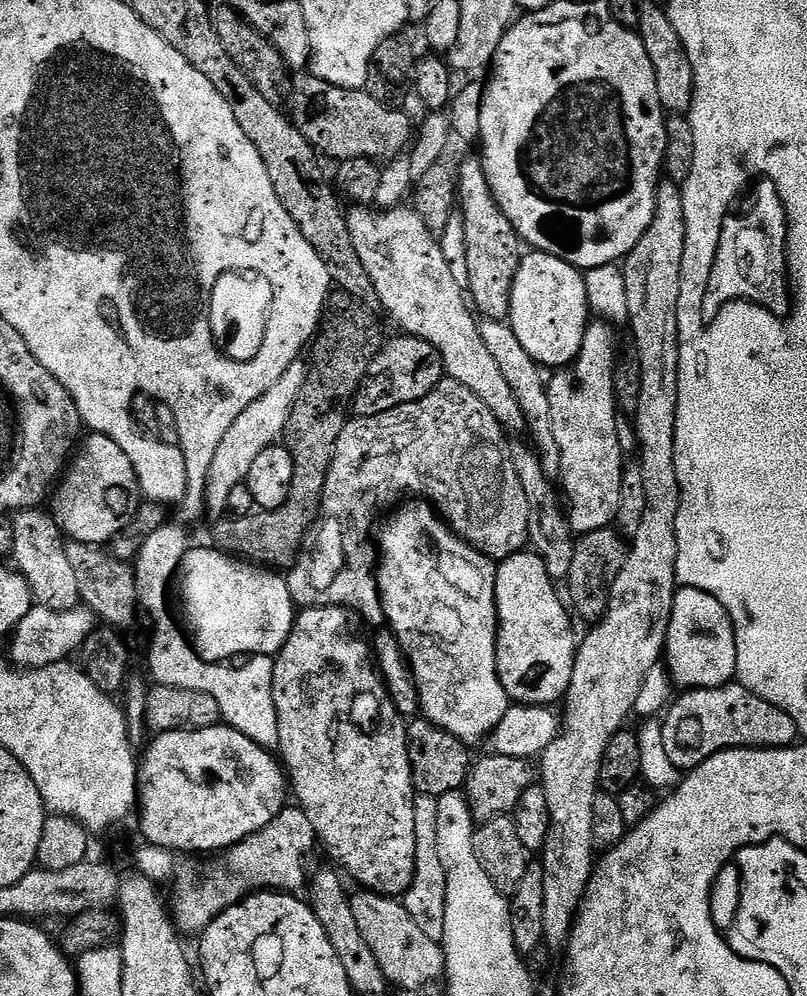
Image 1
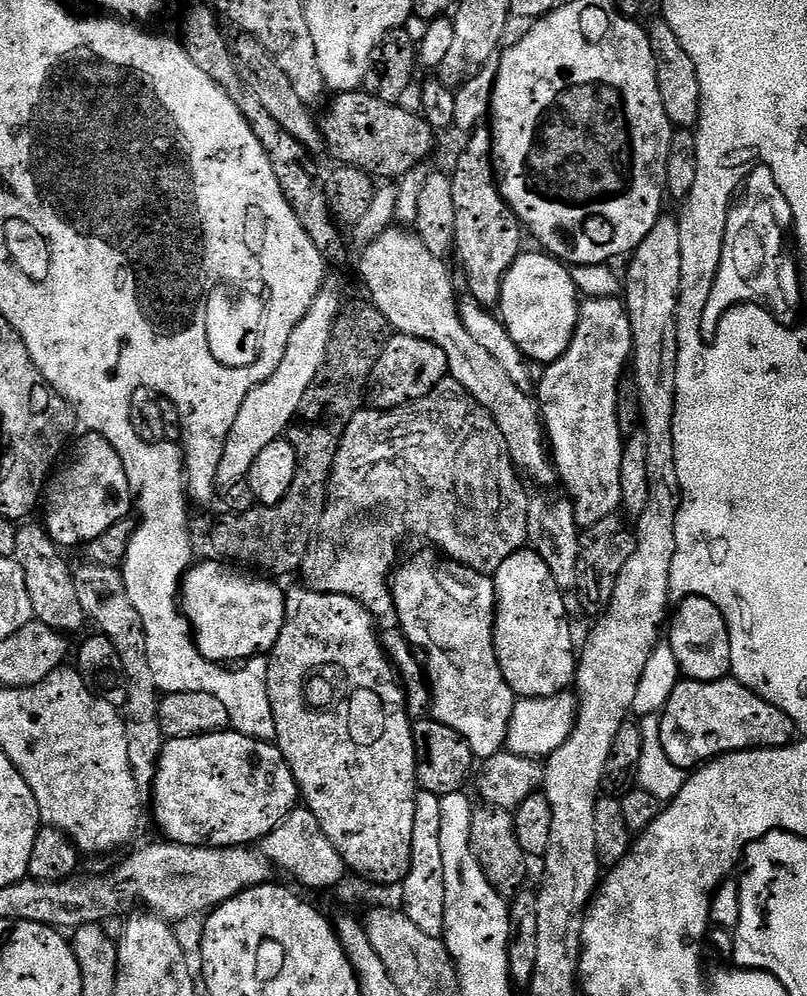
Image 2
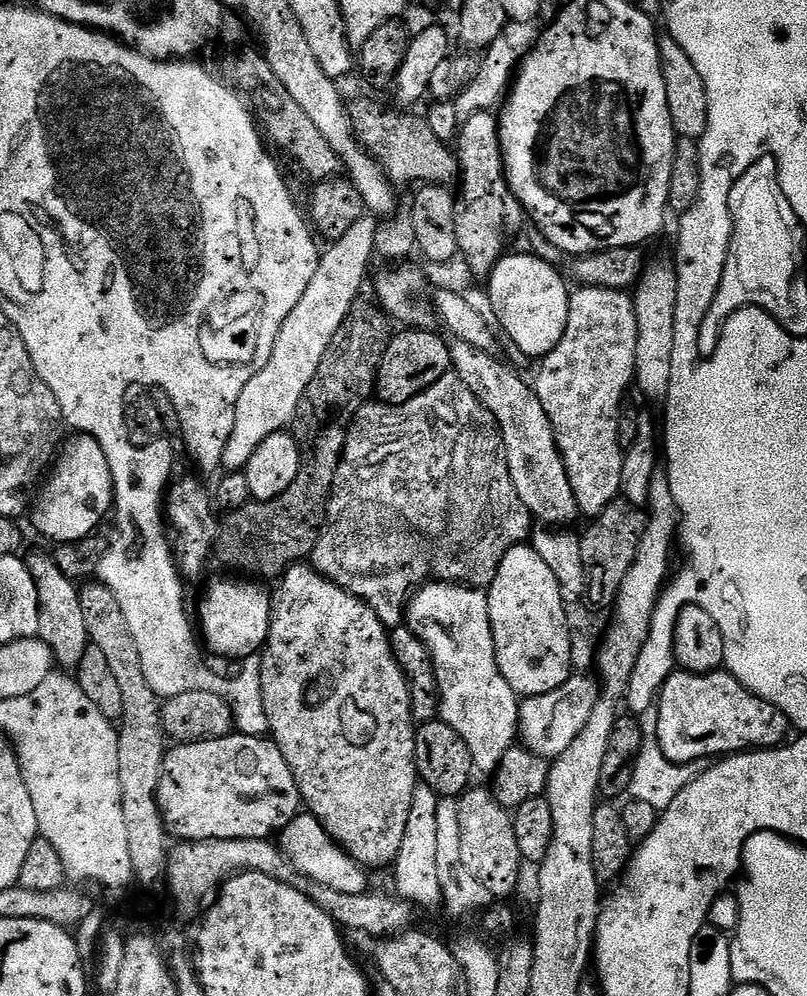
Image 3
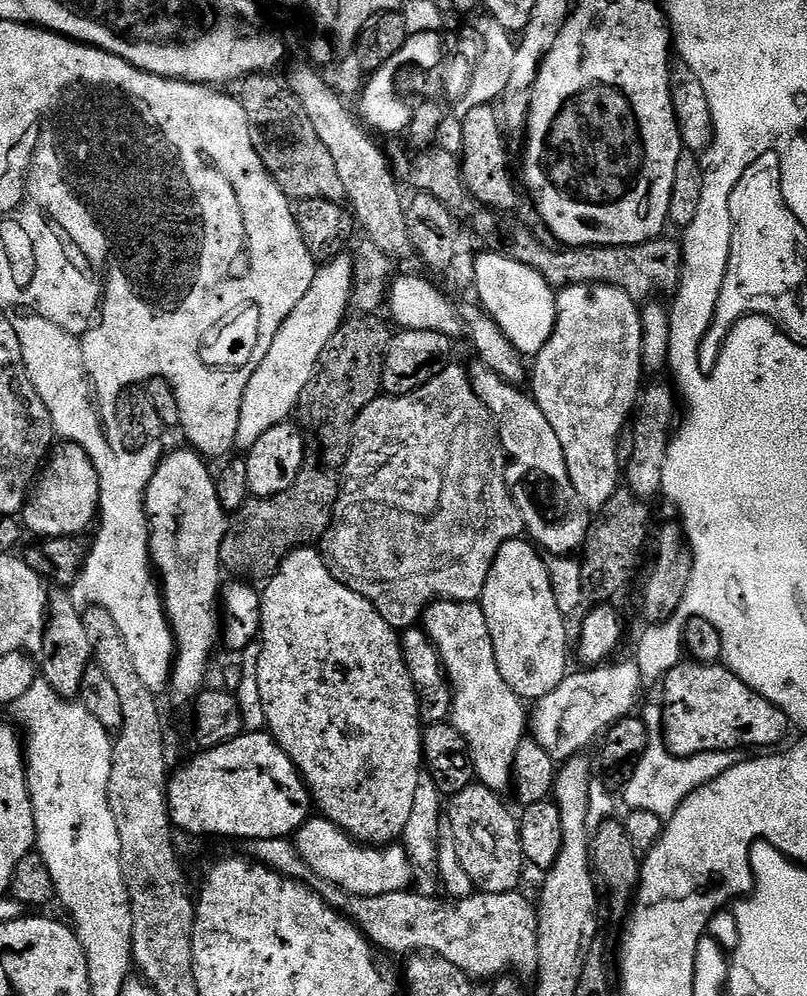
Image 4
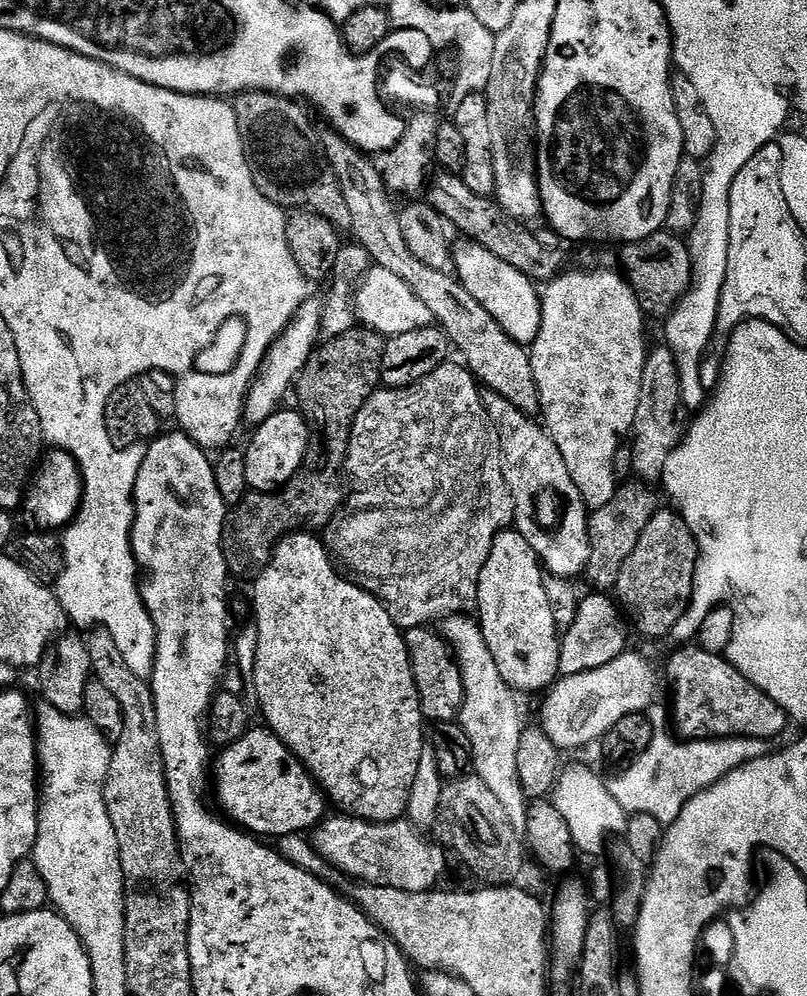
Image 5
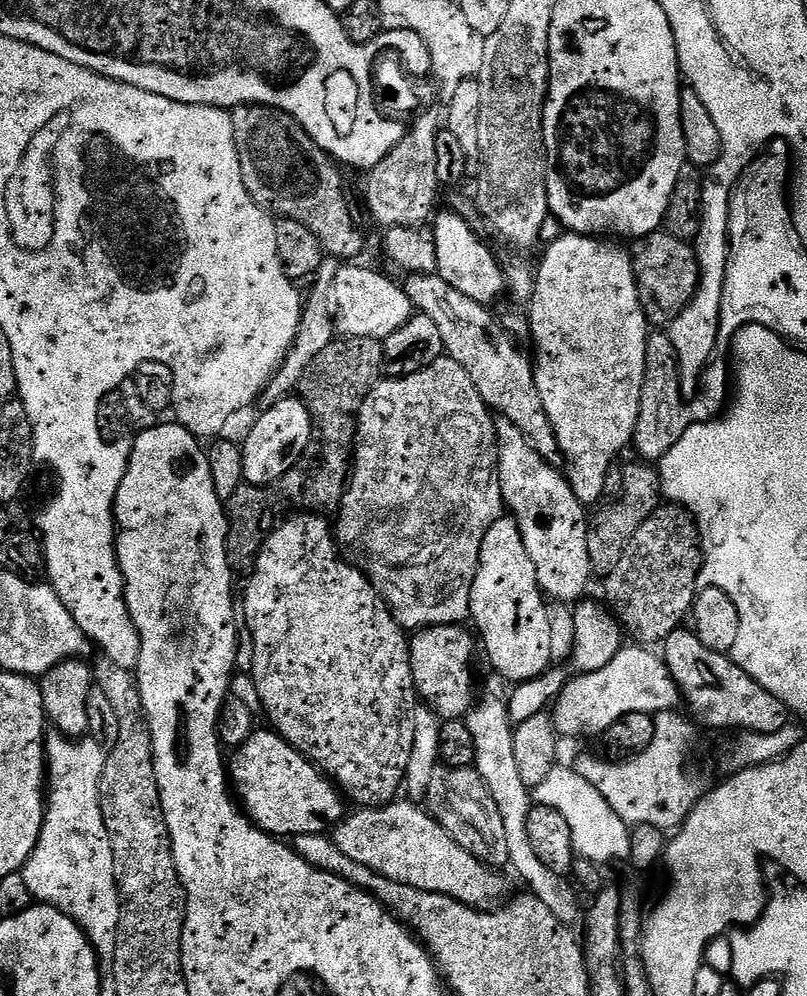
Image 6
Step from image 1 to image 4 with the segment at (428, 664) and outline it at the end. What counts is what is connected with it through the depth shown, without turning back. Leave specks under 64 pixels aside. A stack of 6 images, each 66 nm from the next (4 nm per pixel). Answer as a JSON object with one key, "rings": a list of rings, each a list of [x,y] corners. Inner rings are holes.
{"rings":[[[438,600],[434,604],[428,605],[424,609],[422,617],[422,628],[427,633],[429,639],[435,645],[437,654],[440,656],[440,661],[443,664],[443,670],[447,673],[448,681],[452,689],[452,708],[450,715],[450,723],[458,730],[458,734],[462,734],[462,738],[466,738],[468,749],[470,750],[470,758],[472,759],[472,771],[475,779],[479,783],[484,784],[497,794],[503,793],[503,788],[506,789],[512,783],[512,767],[514,766],[514,754],[518,750],[518,746],[526,738],[526,708],[520,697],[514,694],[514,690],[510,690],[510,686],[506,686],[506,678],[502,678],[502,674],[498,671],[498,662],[494,658],[494,646],[490,642],[490,632],[486,626],[486,614],[476,602],[457,602],[454,600]]]}

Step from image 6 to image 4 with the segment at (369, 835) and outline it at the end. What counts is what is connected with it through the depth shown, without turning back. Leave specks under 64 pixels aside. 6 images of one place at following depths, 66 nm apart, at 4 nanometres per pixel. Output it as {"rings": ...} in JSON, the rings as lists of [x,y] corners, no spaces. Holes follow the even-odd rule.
{"rings":[[[313,815],[294,834],[294,843],[298,854],[314,869],[314,874],[342,886],[350,894],[377,896],[406,892],[413,887],[414,869],[403,843],[393,842],[383,846],[373,846],[354,839],[348,832],[343,832],[334,822],[326,817]]]}

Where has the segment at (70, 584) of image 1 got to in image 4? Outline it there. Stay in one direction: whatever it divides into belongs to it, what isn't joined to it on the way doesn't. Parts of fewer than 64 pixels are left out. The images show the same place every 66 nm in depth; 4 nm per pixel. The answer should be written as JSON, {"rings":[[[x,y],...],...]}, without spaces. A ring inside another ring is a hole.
{"rings":[[[56,590],[48,598],[48,615],[46,617],[46,627],[44,630],[44,646],[38,656],[38,672],[42,679],[53,688],[60,696],[65,698],[76,698],[80,695],[82,686],[82,674],[86,674],[89,664],[93,663],[92,647],[90,638],[86,634],[86,626],[81,609],[73,603],[71,595],[64,590]]]}

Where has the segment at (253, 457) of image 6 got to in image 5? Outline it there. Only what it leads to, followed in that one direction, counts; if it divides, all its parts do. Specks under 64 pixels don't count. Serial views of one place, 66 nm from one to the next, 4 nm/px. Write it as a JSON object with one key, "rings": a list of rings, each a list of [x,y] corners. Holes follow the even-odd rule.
{"rings":[[[299,411],[275,412],[266,422],[255,425],[252,441],[244,448],[246,458],[246,482],[253,492],[278,492],[285,488],[290,478],[298,474],[304,461],[310,456],[308,422]]]}

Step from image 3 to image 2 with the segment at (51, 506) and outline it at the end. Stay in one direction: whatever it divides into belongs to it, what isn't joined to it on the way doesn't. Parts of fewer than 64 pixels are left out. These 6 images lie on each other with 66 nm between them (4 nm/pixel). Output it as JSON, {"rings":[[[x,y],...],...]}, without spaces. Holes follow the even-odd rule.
{"rings":[[[85,431],[83,435],[80,441],[75,441],[76,449],[74,444],[72,457],[71,452],[67,457],[68,465],[51,477],[42,500],[43,527],[47,528],[50,539],[64,550],[79,549],[106,534],[106,530],[116,528],[119,520],[134,508],[122,458],[114,446],[110,446],[110,442],[96,432]]]}

